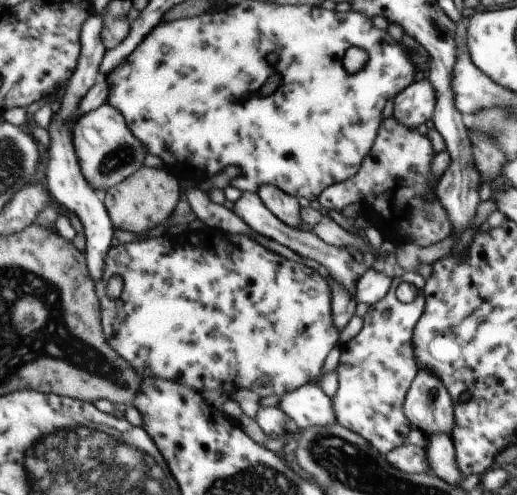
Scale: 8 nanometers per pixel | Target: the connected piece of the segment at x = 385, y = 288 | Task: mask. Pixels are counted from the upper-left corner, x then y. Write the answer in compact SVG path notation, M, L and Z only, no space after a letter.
M372 268L368 269L356 283L355 300L357 303L366 303L370 306L378 303L390 291L392 281L394 279L390 271L379 272Z

